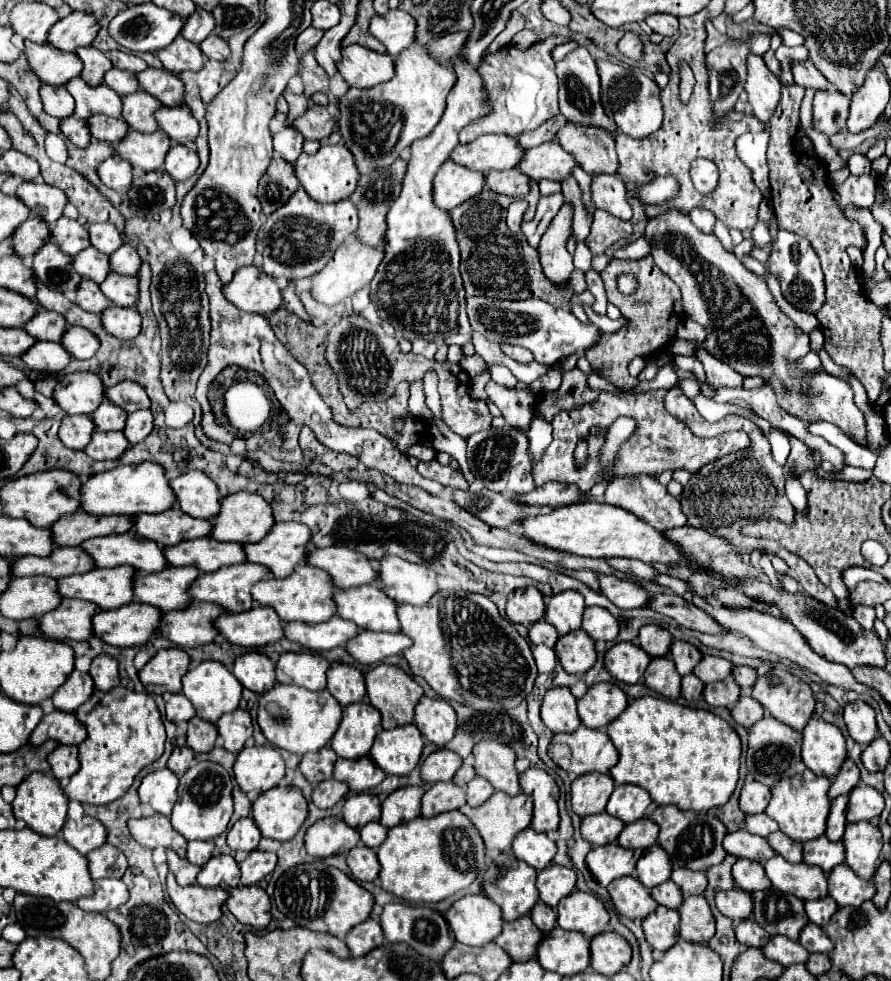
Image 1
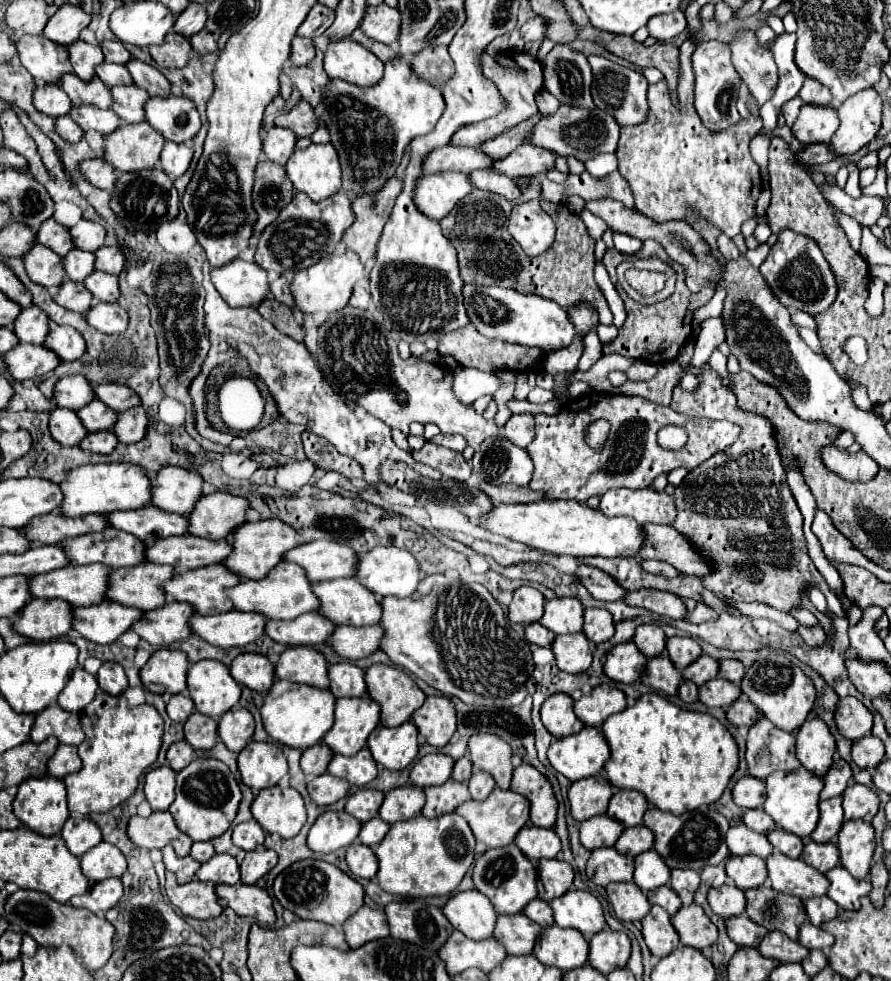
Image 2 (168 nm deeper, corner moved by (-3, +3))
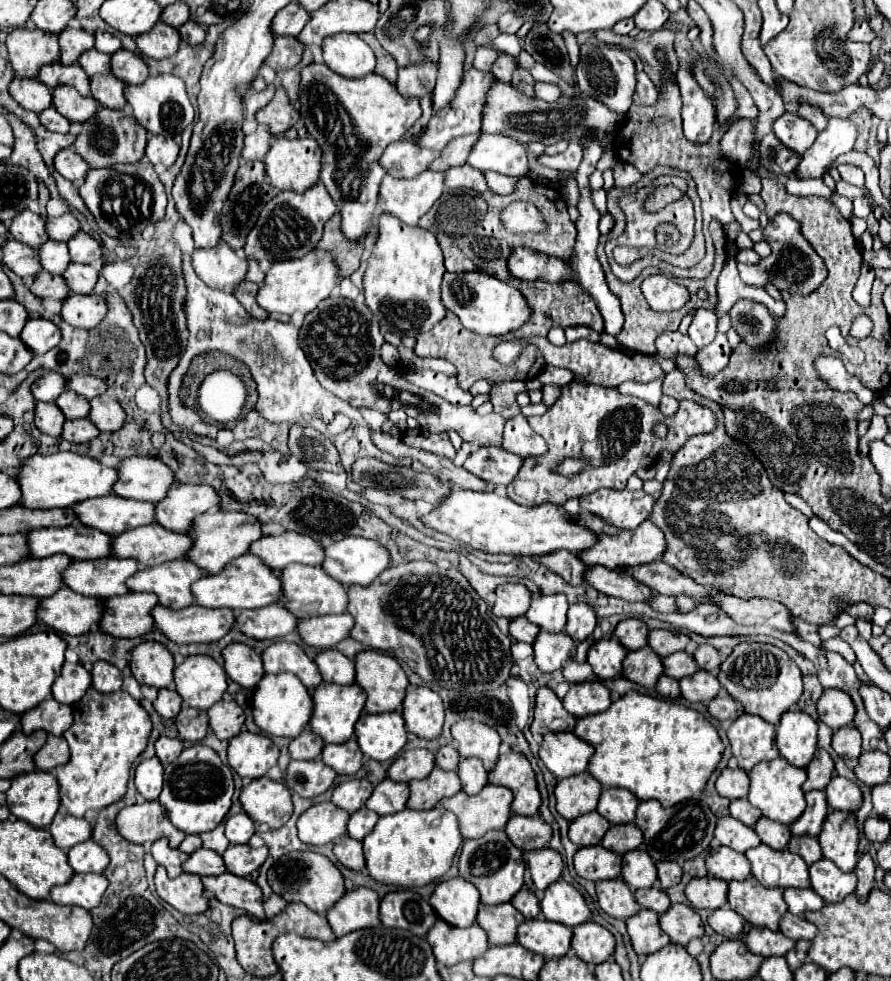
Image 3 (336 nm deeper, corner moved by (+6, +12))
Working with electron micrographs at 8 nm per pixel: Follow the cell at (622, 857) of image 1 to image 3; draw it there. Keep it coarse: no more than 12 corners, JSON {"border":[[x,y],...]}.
{"border":[[601,844],[579,848],[575,872],[599,882],[621,874],[621,856]]}

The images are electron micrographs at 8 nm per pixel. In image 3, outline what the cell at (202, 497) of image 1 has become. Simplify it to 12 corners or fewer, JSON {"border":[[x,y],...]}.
{"border":[[159,458],[119,466],[117,496],[157,504],[175,484]]}

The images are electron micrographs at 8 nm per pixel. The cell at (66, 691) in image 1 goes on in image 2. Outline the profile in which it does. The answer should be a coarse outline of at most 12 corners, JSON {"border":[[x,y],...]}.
{"border":[[78,667],[58,705],[80,713],[94,699],[96,677]]}

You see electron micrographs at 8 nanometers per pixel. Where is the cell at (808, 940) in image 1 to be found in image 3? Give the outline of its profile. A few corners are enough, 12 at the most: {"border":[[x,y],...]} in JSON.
{"border":[[785,912],[781,932],[793,940],[813,940],[817,926]]}

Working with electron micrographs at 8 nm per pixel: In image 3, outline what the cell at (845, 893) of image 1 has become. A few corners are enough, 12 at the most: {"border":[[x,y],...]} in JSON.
{"border":[[821,858],[809,868],[811,888],[825,902],[843,902],[857,878]]}

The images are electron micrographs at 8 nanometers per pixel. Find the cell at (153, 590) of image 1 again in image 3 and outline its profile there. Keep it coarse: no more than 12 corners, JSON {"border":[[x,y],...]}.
{"border":[[135,558],[75,560],[65,586],[85,596],[131,592]]}

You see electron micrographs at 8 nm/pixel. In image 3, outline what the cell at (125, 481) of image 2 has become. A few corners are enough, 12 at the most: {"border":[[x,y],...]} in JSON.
{"border":[[35,454],[17,476],[23,506],[65,508],[113,494],[91,456]]}

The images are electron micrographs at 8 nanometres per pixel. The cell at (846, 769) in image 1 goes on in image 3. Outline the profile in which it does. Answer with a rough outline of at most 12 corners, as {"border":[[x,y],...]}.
{"border":[[817,750],[807,766],[803,792],[825,790],[835,766],[829,752]]}

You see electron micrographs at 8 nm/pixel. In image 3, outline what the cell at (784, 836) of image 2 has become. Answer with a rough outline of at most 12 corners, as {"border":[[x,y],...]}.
{"border":[[759,818],[755,832],[773,850],[785,850],[789,828]]}

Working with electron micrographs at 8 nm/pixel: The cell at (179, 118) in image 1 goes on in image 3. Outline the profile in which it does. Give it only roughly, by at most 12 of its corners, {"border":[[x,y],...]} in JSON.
{"border":[[149,76],[125,88],[151,134],[177,136],[195,118],[181,78]]}

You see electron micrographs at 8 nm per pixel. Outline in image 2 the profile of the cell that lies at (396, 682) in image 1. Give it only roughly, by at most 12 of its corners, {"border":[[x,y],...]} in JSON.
{"border":[[390,665],[366,669],[380,725],[410,721],[426,695],[408,673]]}

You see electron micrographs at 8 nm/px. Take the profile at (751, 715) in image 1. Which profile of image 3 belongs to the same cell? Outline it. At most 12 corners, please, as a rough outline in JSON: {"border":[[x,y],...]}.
{"border":[[729,694],[709,702],[709,714],[717,720],[737,720],[745,714],[741,702]]}

